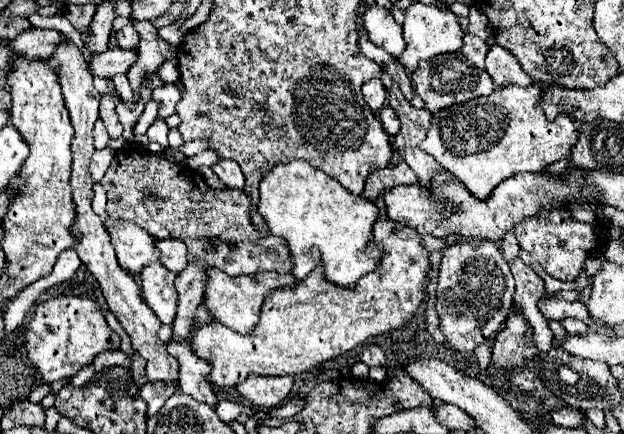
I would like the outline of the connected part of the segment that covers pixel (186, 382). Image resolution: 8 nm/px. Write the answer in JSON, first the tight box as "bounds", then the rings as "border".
{"bounds":[166,338,218,408],"border":[[[186,338],[180,344],[168,342],[166,348],[180,364],[180,378],[178,378],[180,390],[198,402],[208,404],[210,408],[216,408],[218,398],[206,380],[206,376],[210,374],[210,364],[206,364],[206,360],[200,360],[198,356],[194,356],[194,352],[190,348],[190,340]]]}

